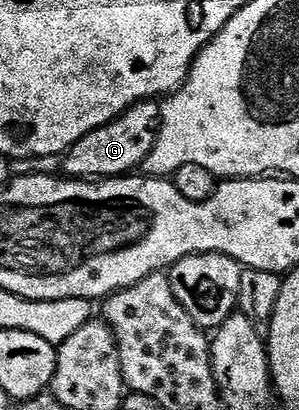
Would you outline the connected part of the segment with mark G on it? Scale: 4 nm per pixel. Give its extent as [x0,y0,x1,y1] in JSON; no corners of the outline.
[62,99,162,179]

